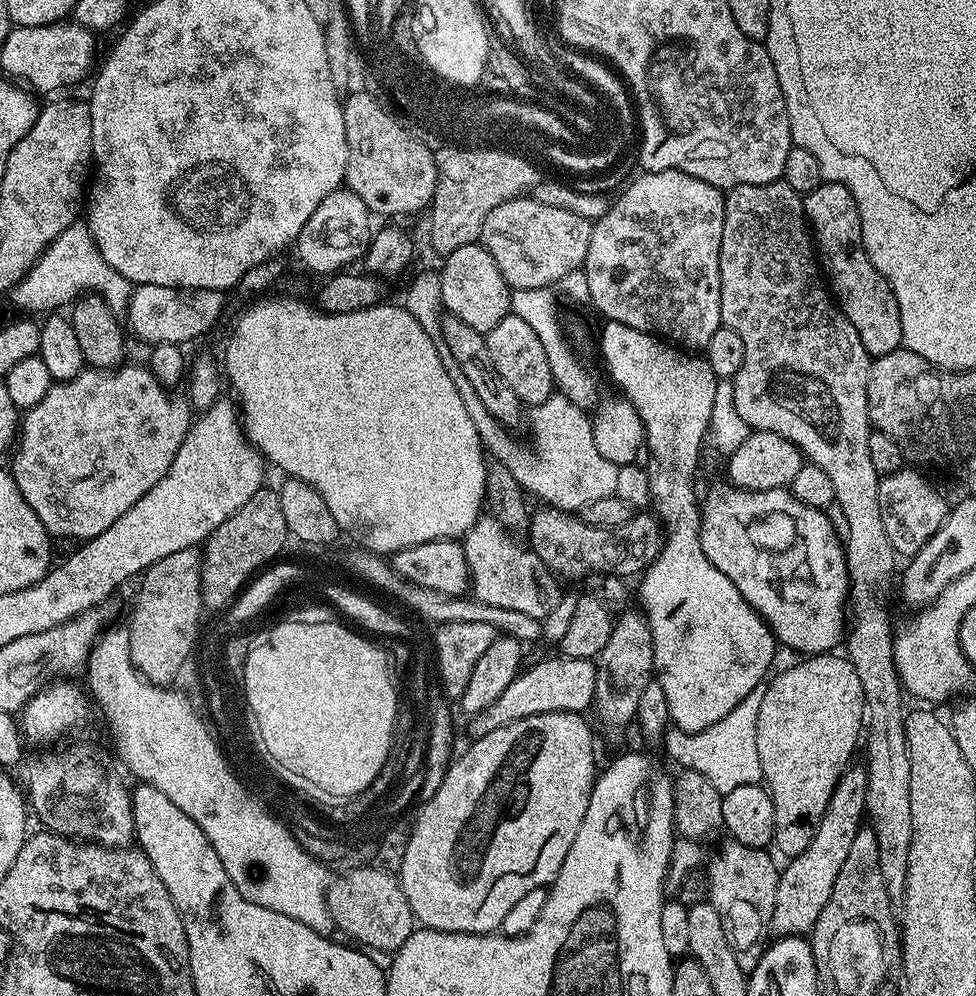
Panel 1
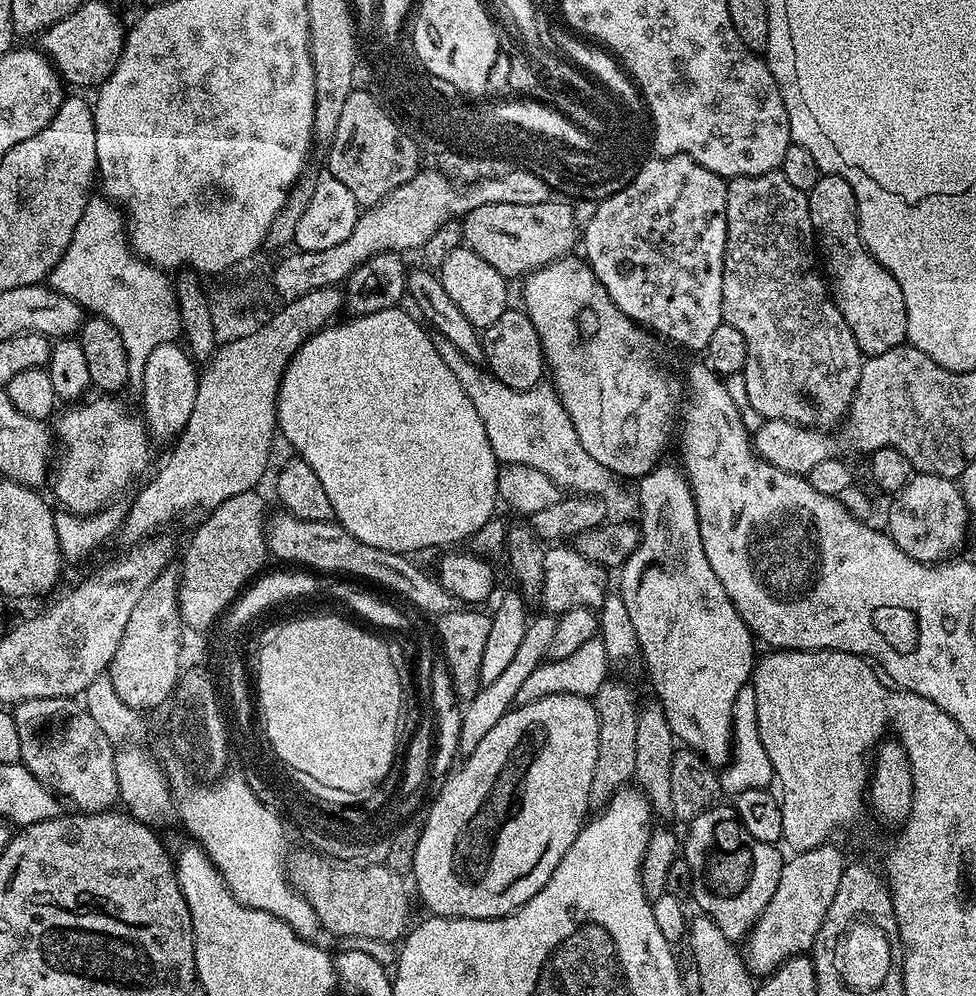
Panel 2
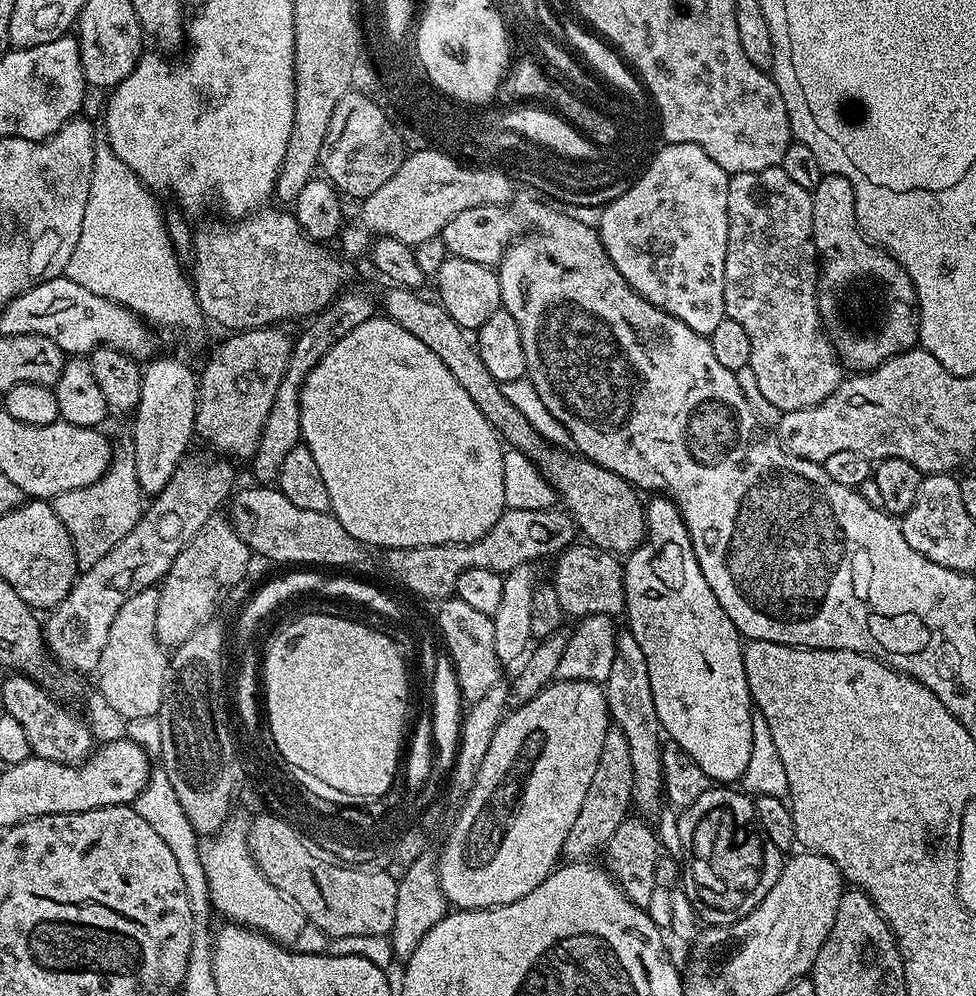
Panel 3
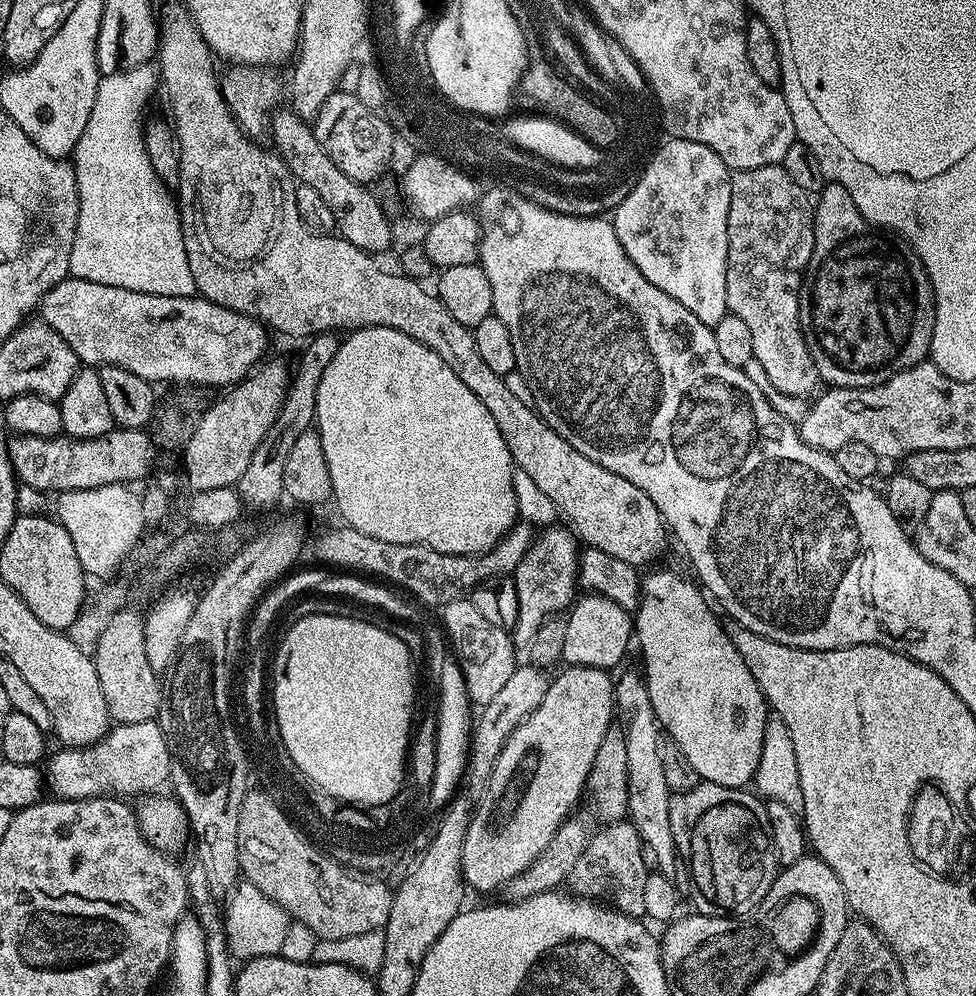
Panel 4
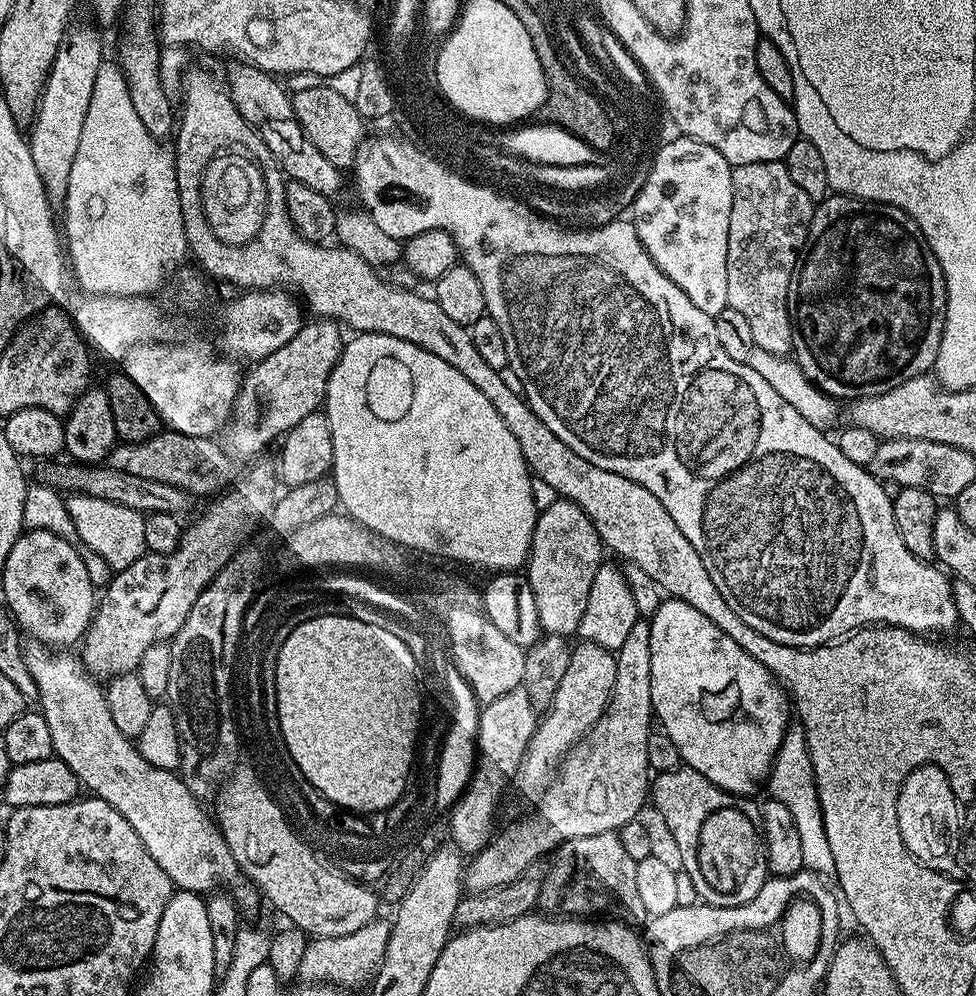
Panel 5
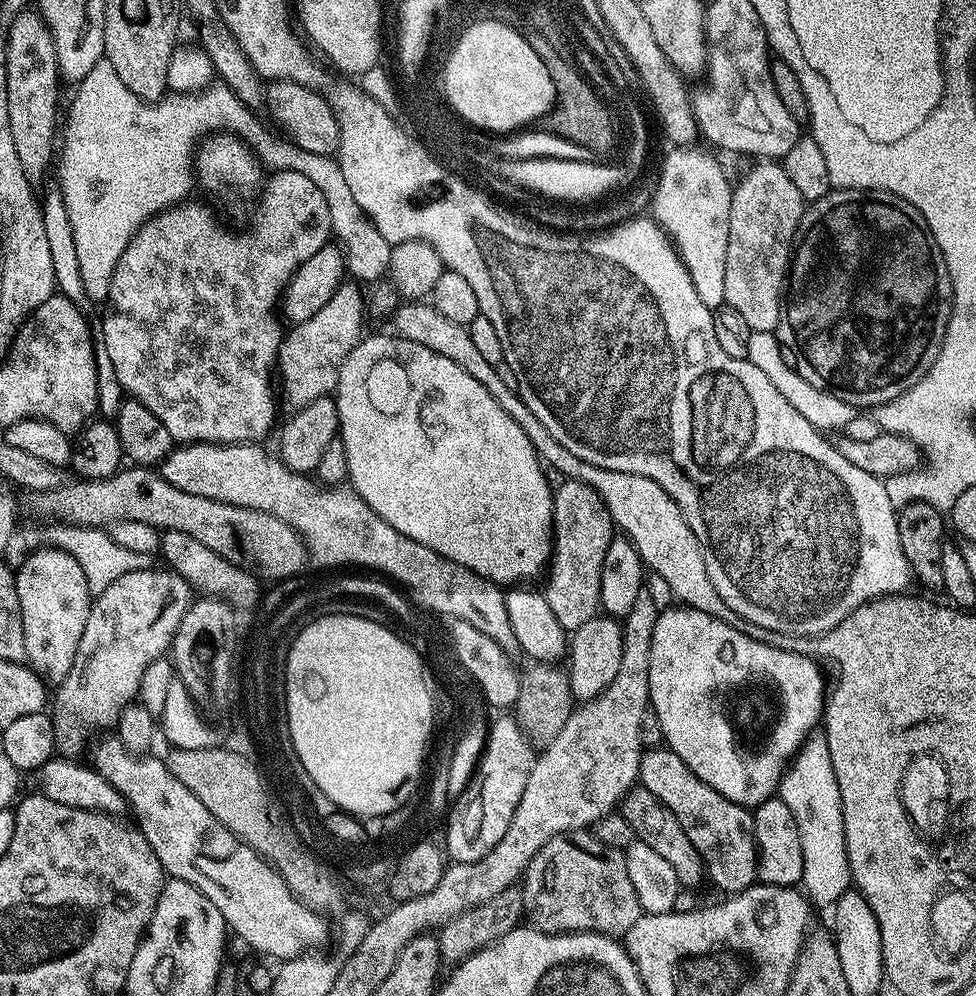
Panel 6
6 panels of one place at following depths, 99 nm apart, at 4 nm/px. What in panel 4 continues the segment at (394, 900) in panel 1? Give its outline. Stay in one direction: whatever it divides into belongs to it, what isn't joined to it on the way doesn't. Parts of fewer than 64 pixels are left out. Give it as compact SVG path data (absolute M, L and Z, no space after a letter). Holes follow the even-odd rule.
M252 790L245 795L243 802L240 803L240 813L238 814L238 850L240 851L240 871L243 879L249 884L258 886L258 890L262 890L262 894L266 894L266 898L270 898L274 902L278 902L278 906L285 908L289 917L298 923L304 923L313 931L313 934L321 940L326 939L342 939L351 938L356 934L367 934L371 931L383 929L384 923L390 918L390 906L388 905L388 893L380 885L361 884L361 882L352 880L350 876L342 874L337 867L333 867L329 863L329 859L323 856L322 852L315 849L311 839L307 840L303 836L305 834L299 827L296 826L287 816L280 816L281 812L277 812L274 802L264 800L256 791Z

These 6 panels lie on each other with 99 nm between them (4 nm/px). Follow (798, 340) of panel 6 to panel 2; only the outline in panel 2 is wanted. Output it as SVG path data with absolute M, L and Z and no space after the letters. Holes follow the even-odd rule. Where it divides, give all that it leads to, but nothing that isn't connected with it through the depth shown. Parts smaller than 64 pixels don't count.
M820 175L818 183L808 191L810 222L816 233L822 268L832 300L838 306L854 342L858 342L865 357L886 354L908 338L906 302L902 298L902 286L894 282L894 274L886 270L868 252L860 236L860 221L856 218L856 199L850 182L841 176Z

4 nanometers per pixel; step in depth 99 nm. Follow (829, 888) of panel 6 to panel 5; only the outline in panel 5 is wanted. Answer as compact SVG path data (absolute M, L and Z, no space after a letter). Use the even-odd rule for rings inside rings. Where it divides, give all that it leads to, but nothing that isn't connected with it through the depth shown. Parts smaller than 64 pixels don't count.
M798 722L789 723L782 746L778 746L776 760L766 781L767 795L771 799L782 802L790 815L794 817L794 826L798 826L798 834L802 837L802 862L805 869L821 878L835 877L834 853L830 850L830 842L826 838L826 826L822 822L822 806L816 789L816 779L812 773L810 754L804 737L804 727Z

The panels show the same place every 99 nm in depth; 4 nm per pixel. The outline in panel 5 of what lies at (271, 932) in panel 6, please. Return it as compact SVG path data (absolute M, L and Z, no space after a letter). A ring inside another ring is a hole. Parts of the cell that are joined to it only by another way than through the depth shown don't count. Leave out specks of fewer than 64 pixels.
M29 639L22 648L26 670L30 670L30 678L38 686L39 707L46 718L46 726L50 726L50 738L52 739L52 751L55 759L66 762L70 770L81 782L85 789L88 788L93 797L105 800L130 826L134 826L134 834L142 838L142 846L150 850L150 858L166 870L173 885L181 892L198 892L208 894L217 886L234 890L234 896L239 907L245 913L252 912L256 903L261 903L262 897L251 883L246 882L246 877L240 871L238 862L234 862L234 854L224 841L219 827L213 819L203 812L201 801L190 794L188 787L184 785L183 779L175 771L159 768L146 758L142 758L137 745L129 737L114 726L114 718L110 718L110 706L106 706L105 691L98 685L97 677L92 676L84 668L84 661L79 655L71 656L73 653L68 650L53 650L46 644L39 644L36 640Z

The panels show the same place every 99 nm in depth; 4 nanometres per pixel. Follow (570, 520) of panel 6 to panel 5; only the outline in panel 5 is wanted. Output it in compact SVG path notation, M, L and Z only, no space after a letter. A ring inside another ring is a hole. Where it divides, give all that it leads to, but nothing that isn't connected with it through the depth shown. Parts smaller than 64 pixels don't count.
M557 498L552 506L539 510L528 551L526 575L534 594L534 606L538 606L541 633L565 638L579 633L594 574L598 574L605 556L604 543L582 506Z

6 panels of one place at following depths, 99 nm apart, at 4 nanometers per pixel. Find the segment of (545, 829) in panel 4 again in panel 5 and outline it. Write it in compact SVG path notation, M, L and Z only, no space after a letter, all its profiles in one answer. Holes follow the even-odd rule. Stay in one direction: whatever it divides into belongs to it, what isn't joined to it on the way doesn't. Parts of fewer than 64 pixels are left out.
M583 642L573 647L570 666L566 666L566 674L562 674L562 682L558 682L554 698L539 717L534 734L526 746L526 754L516 771L514 788L526 799L532 800L531 802L539 801L540 795L552 783L561 760L593 728L598 718L602 718L602 714L608 709L615 677L616 658L609 649Z

